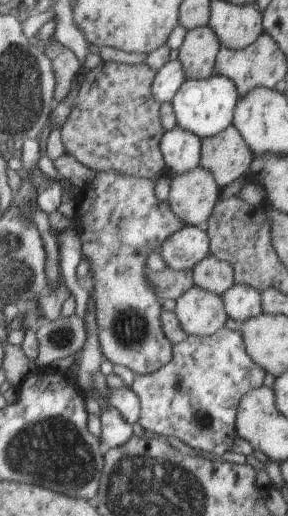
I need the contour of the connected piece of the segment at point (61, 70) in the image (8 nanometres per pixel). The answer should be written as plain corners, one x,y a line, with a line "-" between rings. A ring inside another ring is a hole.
53,38
44,44
44,52
53,62
57,80
53,98
54,103
58,104
72,94
72,84
74,84
74,78
80,73
82,63
76,58
73,50
62,46

